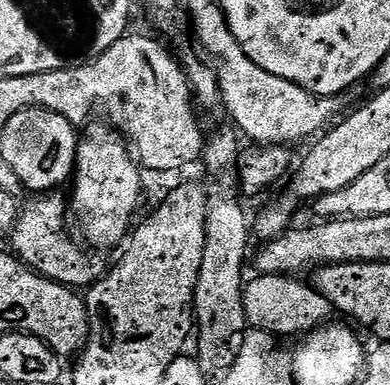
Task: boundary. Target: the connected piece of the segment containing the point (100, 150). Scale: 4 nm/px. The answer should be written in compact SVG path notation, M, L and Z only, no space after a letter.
M105 122L96 123L85 128L84 138L78 145L72 176L72 215L75 220L78 218L82 222L81 238L91 248L114 247L127 238L131 228L130 218L133 217L134 210L138 207L138 198L142 195L143 172L118 132Z

